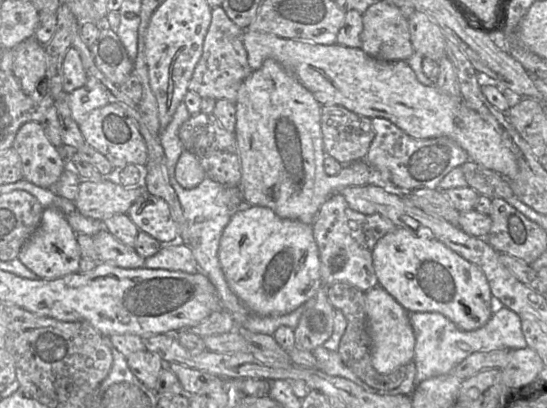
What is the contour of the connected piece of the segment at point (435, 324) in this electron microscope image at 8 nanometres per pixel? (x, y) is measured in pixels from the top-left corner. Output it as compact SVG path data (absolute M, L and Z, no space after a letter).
M506 307L493 313L483 327L473 331L461 330L438 312L411 312L409 318L416 338L412 361L417 369L415 387L426 379L450 374L472 353L502 348L518 350L528 346L521 329L521 317Z

